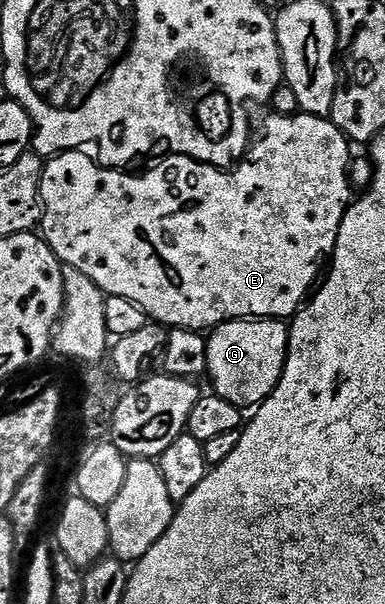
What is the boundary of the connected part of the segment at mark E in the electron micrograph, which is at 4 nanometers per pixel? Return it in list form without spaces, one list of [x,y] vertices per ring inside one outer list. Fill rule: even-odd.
[[[295,112],[292,118],[269,119],[267,135],[256,142],[254,139],[245,157],[230,172],[194,160],[163,160],[156,170],[151,170],[148,174],[127,174],[131,172],[108,168],[96,161],[92,155],[91,159],[87,155],[90,153],[83,150],[66,150],[63,154],[46,159],[43,167],[43,179],[39,185],[39,197],[43,208],[41,234],[64,267],[85,272],[85,276],[89,276],[89,280],[93,280],[93,284],[97,284],[97,288],[101,288],[108,296],[125,296],[125,300],[133,300],[133,304],[141,307],[152,323],[164,328],[211,332],[224,322],[239,319],[290,320],[299,313],[308,301],[313,287],[320,281],[319,261],[322,258],[330,259],[334,255],[341,220],[353,198],[353,185],[349,173],[353,161],[351,149],[352,143],[333,125],[330,117],[319,118],[316,114]]]

